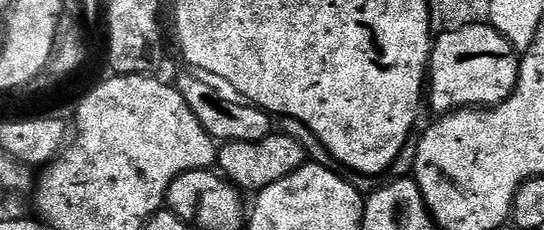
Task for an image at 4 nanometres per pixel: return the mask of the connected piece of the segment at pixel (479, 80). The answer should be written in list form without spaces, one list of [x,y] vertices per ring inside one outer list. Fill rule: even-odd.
[[[470,28],[453,36],[437,35],[432,45],[427,103],[432,103],[436,114],[502,103],[515,90],[520,76],[517,49],[508,51],[508,47],[494,32],[484,28]]]

